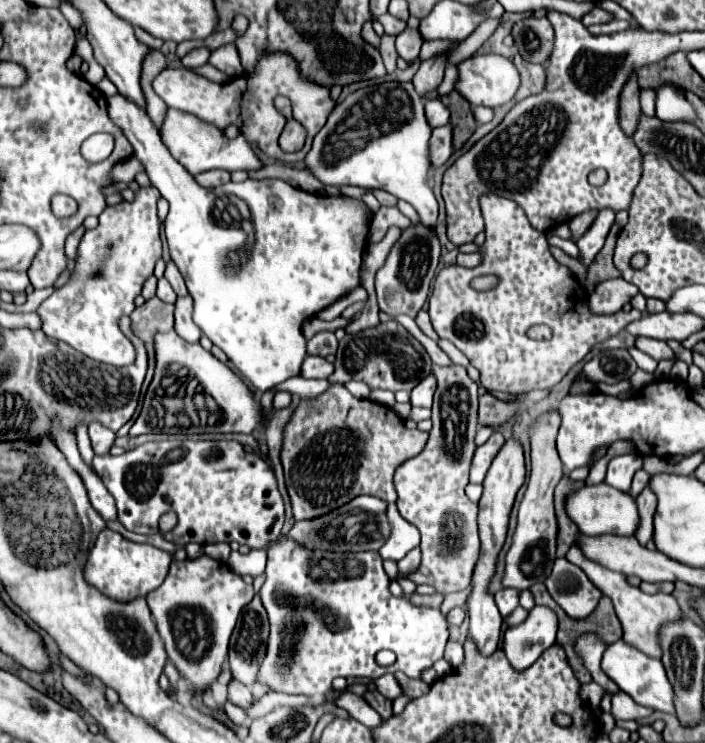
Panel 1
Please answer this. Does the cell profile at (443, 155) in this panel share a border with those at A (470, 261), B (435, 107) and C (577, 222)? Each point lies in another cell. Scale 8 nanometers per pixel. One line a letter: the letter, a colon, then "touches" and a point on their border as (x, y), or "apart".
A: apart
B: touches (441, 125)
C: apart

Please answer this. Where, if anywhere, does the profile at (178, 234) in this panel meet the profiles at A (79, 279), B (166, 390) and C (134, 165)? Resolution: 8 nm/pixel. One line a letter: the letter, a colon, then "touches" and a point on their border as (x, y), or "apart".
A: touches (158, 189)
B: touches (240, 376)
C: touches (139, 161)

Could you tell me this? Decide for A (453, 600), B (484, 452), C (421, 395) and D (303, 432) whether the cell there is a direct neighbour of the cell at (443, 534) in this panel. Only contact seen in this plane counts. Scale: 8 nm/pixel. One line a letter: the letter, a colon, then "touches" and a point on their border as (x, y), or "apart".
A: touches (457, 591)
B: touches (470, 464)
C: touches (434, 390)
D: touches (403, 462)

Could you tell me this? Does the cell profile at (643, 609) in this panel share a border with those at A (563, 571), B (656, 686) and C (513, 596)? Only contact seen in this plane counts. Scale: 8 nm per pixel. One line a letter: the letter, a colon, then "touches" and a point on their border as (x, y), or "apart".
A: touches (585, 574)
B: touches (639, 649)
C: apart

